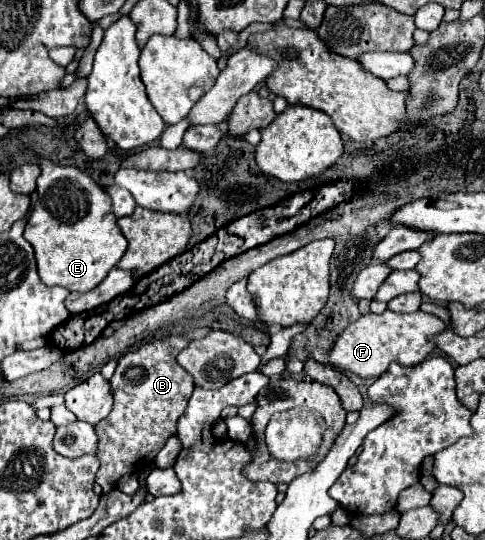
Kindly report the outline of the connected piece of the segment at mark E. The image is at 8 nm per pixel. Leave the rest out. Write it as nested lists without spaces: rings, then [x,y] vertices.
[[[47,159],[41,161],[37,201],[23,235],[35,249],[41,281],[79,293],[95,289],[127,251],[127,239],[117,227],[109,195],[105,195],[103,187],[77,167],[61,167]]]

